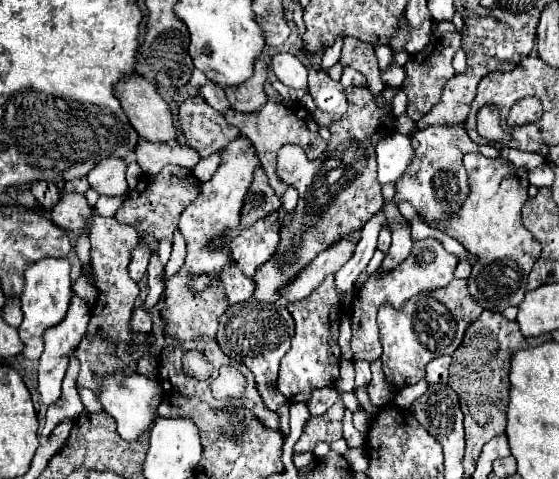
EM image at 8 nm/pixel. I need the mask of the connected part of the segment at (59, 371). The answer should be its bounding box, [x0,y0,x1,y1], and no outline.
[38,295,90,407]

